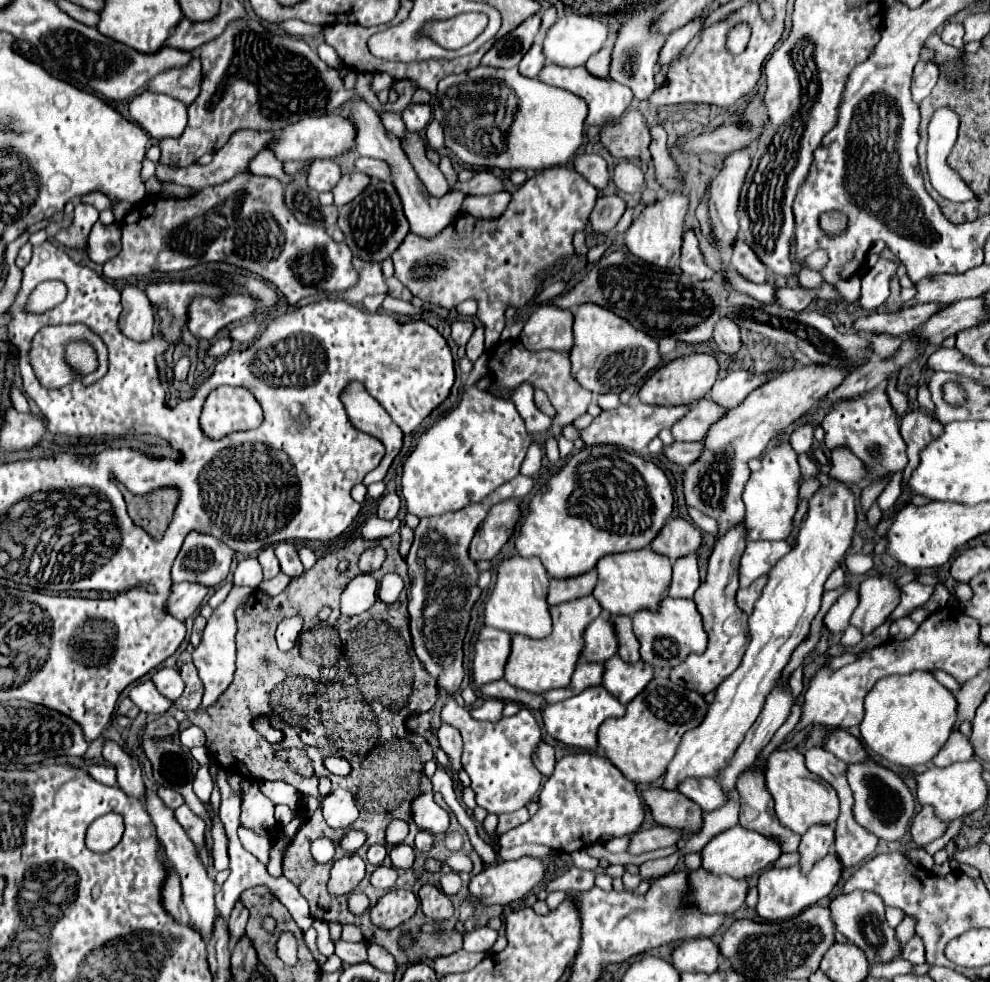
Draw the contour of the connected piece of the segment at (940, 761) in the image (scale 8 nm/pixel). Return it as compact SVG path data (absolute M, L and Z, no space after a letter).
M954 731L950 735L950 739L944 743L944 747L940 749L940 753L928 765L948 767L948 765L954 765L954 763L960 763L960 761L968 761L972 757L974 757L974 751L972 751L970 741L960 731Z

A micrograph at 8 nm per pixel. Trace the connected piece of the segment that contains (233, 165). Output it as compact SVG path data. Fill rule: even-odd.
M240 129L236 131L228 143L214 153L214 159L212 163L208 165L190 165L190 167L178 168L178 169L168 169L164 165L158 165L155 175L158 175L158 179L174 179L174 183L184 187L190 187L194 191L202 191L204 187L208 185L218 185L218 183L224 183L228 179L232 179L236 173L248 169L248 161L262 149L266 149L266 143L270 141L270 133L258 133L258 131L248 131L248 129Z

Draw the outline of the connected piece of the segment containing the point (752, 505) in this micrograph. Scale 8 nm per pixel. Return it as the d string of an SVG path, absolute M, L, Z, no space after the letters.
M782 443L780 447L774 447L770 453L766 453L762 457L762 469L750 475L742 493L746 505L746 543L760 539L788 539L792 529L792 517L798 505L800 467L796 459L798 455L794 453L794 449L788 443Z

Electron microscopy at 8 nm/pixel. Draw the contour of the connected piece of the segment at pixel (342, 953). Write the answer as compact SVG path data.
M338 941L336 943L336 955L346 961L346 963L360 963L367 961L367 943L364 941L349 943L347 941Z

